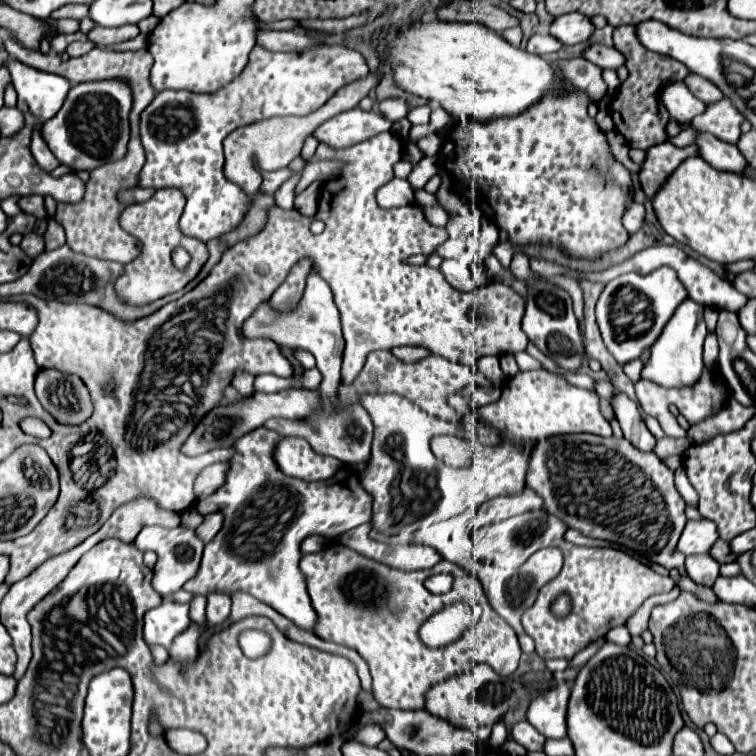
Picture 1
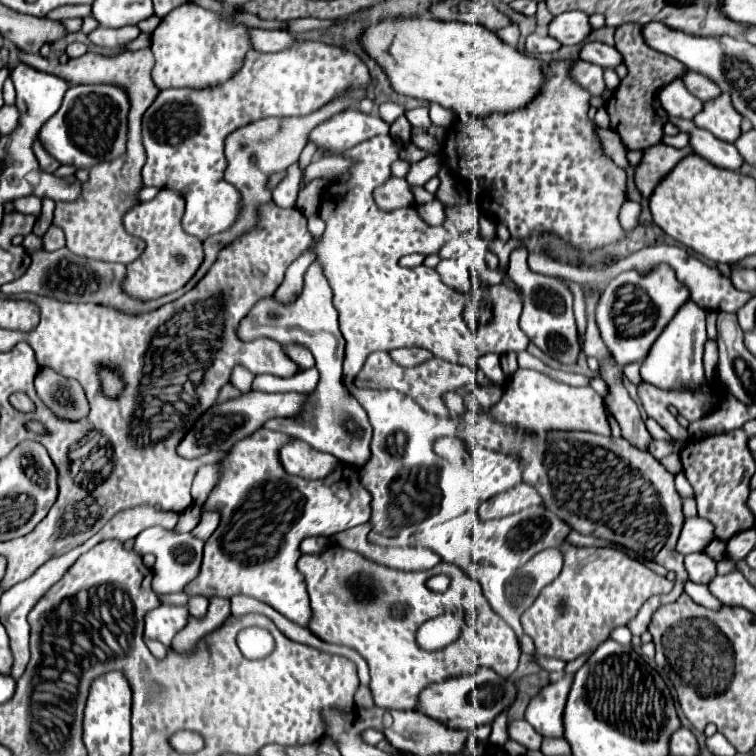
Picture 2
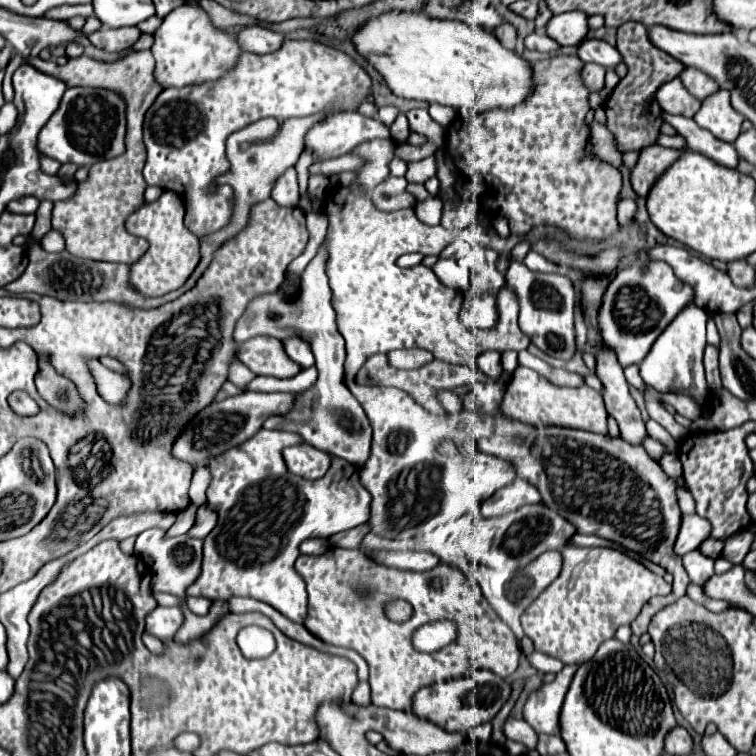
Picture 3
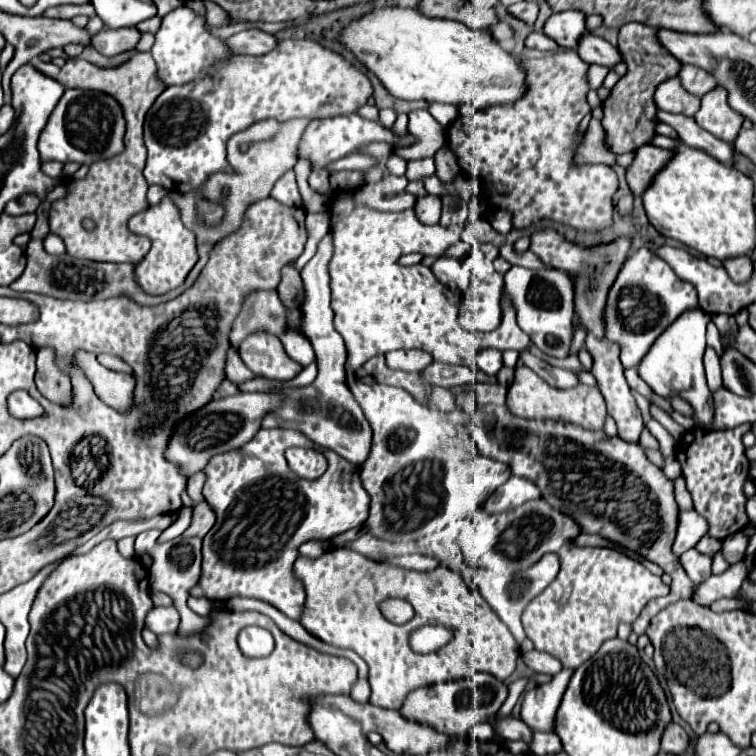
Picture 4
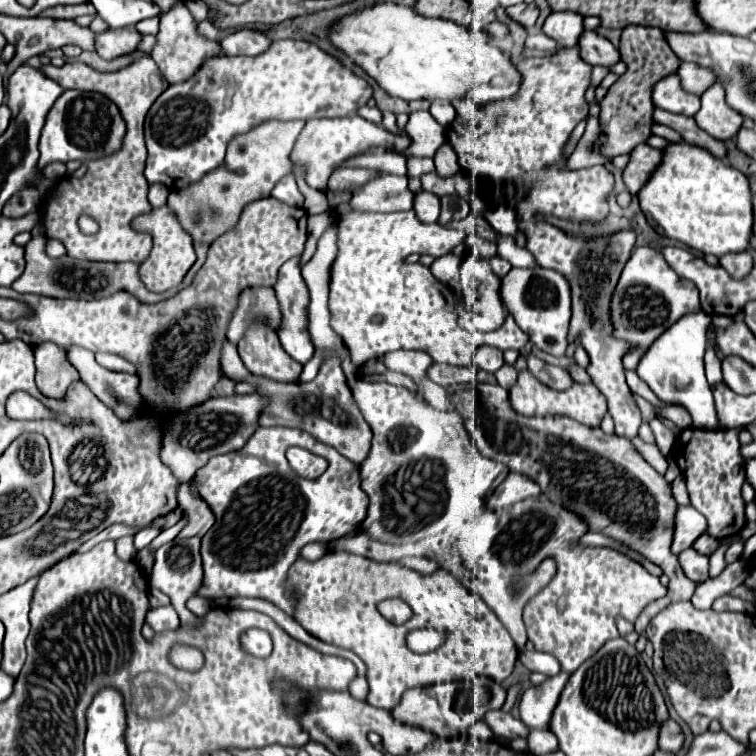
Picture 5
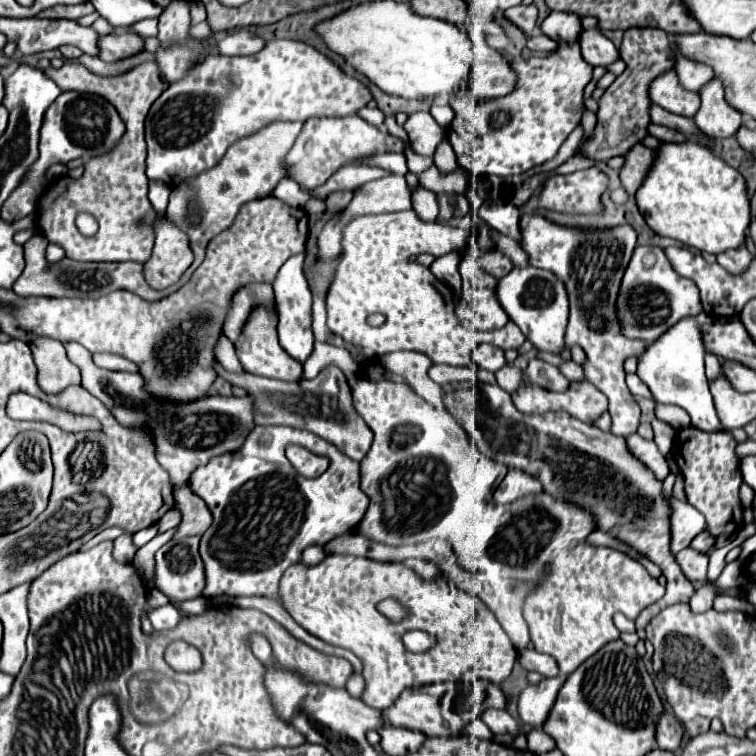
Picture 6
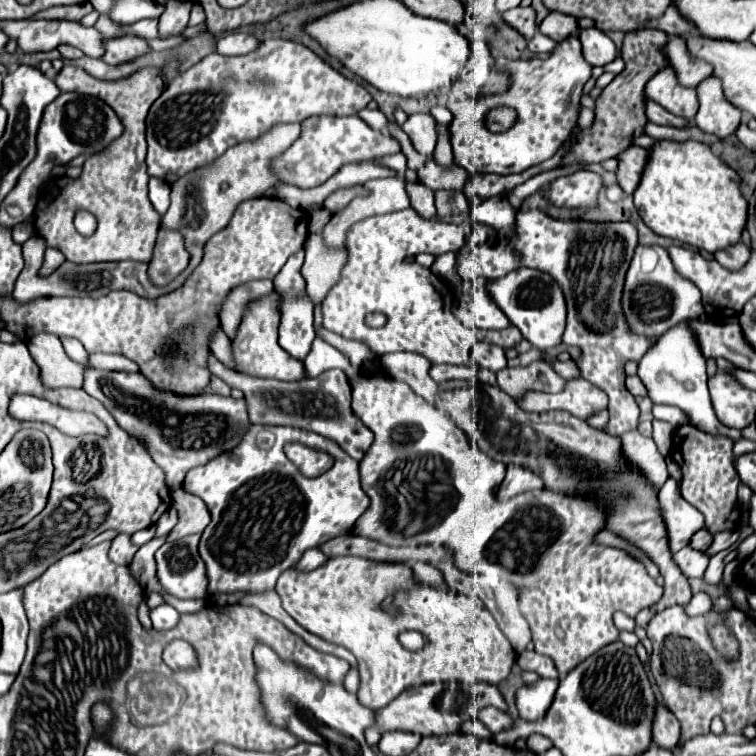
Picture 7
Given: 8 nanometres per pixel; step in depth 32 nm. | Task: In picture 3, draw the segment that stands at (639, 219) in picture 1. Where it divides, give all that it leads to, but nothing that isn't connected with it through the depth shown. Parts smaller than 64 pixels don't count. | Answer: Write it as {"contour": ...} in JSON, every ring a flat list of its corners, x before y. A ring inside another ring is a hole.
{"contour":[[622,198,618,202,618,222,620,224,628,224,634,218,634,212,636,212,636,202,634,200]]}

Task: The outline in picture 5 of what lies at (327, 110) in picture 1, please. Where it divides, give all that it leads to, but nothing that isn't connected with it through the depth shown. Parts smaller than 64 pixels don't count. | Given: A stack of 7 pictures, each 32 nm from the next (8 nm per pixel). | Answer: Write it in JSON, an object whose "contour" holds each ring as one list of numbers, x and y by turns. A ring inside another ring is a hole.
{"contour":[[270,120,266,124,260,124,258,128,250,130,248,134,236,136,228,144,228,152,224,158,224,164,208,176,202,176,196,184,190,184,188,188,182,188,180,192,170,192,168,196,168,208,174,212,174,216,180,218,180,224,186,232,190,232,194,250,196,250,196,262,184,276,184,280,178,286,188,286,198,272,198,268,206,260,208,246,224,232,232,230,236,226,236,220,242,212,242,208,254,200,270,196,276,182,292,172,290,152,296,144,296,138,304,126,304,120,290,120,290,122,278,122]]}

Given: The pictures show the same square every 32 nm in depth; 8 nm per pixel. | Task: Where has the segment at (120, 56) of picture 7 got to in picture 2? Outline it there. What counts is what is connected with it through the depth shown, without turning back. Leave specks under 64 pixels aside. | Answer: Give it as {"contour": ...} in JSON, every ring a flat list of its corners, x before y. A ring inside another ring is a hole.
{"contour":[[98,26,94,32,88,34,88,38,98,48,118,50,118,48,124,48,128,42,136,40,138,34,140,34,138,26,124,26,124,28,104,28,104,26]]}

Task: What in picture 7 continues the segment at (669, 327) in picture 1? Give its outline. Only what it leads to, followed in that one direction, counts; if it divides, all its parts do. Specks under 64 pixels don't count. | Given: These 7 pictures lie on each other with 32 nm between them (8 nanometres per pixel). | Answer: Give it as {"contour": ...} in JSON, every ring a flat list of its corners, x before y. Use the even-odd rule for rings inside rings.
{"contour":[[686,322,678,324,676,328,670,328,664,336,658,338,658,342,644,354,644,358,638,364,638,378,648,390,648,398,654,404,670,404,678,406,680,410,690,414,692,426,700,428,702,432,708,432,712,436,730,436,732,440,738,440,742,434,738,430,730,430,720,424,716,418,710,394,708,394,708,374,706,374,706,360,698,348,698,342,694,338,694,332,688,328]]}

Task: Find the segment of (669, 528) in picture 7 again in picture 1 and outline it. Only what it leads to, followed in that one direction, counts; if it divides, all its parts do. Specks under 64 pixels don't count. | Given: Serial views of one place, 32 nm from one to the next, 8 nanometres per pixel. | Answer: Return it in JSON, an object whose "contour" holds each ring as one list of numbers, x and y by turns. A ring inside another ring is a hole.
{"contour":[[688,520,678,540,682,554,708,554,710,546,718,540,716,526,710,520]]}

